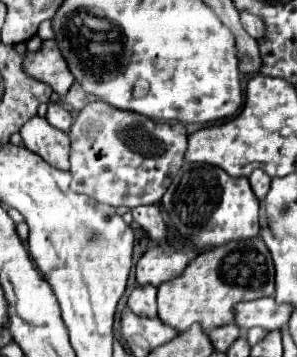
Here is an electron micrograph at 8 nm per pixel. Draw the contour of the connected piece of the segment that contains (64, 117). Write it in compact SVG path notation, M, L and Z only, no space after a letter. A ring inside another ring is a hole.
M49 104L49 110L47 110L47 116L45 118L47 118L47 122L51 126L55 126L61 132L69 132L71 122L73 122L69 110L65 110L61 104Z

